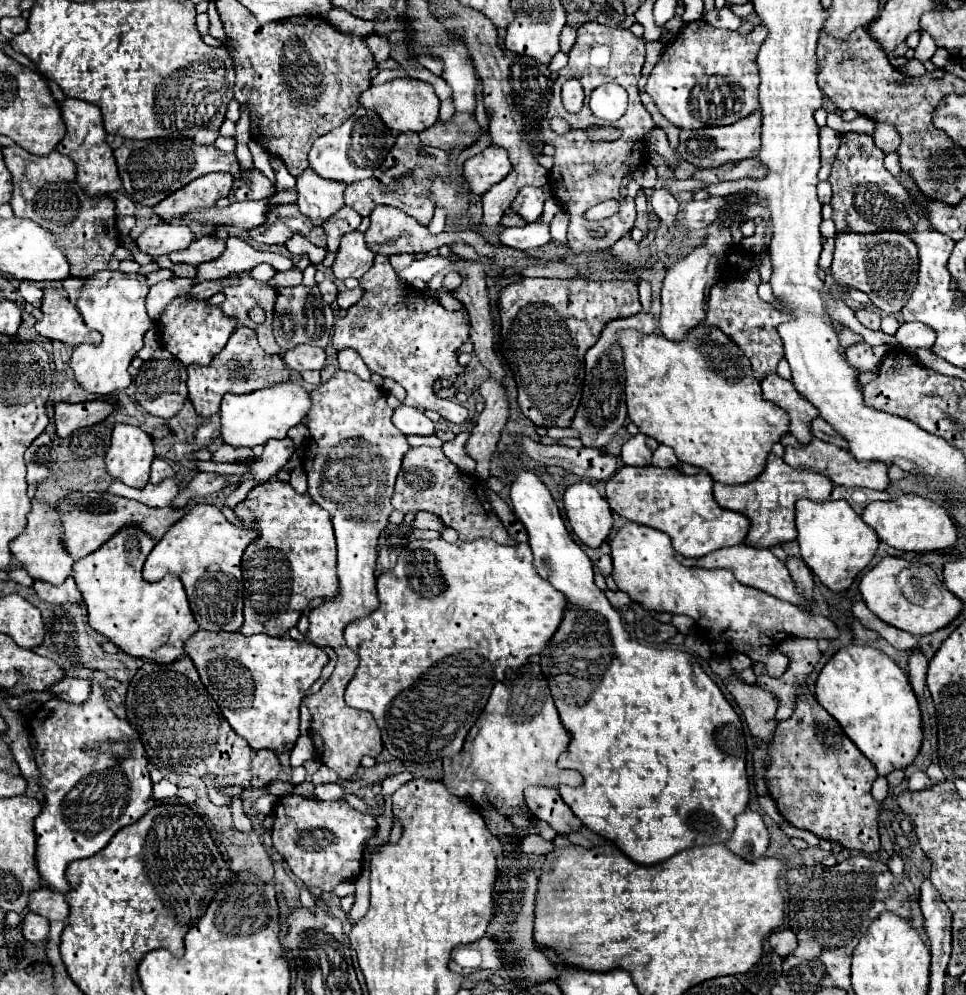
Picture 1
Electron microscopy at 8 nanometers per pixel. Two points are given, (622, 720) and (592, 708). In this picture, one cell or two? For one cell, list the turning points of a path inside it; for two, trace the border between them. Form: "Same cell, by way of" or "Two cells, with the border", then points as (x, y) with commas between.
Same cell, by way of (591, 711)

